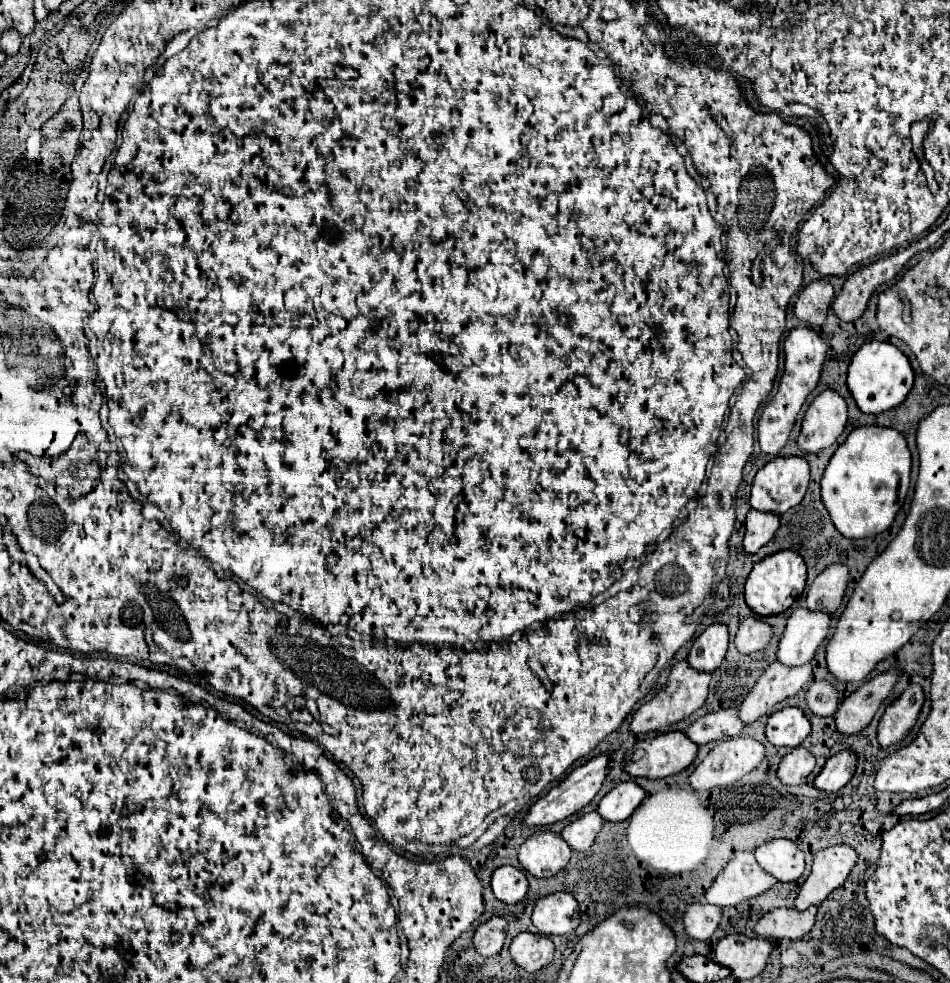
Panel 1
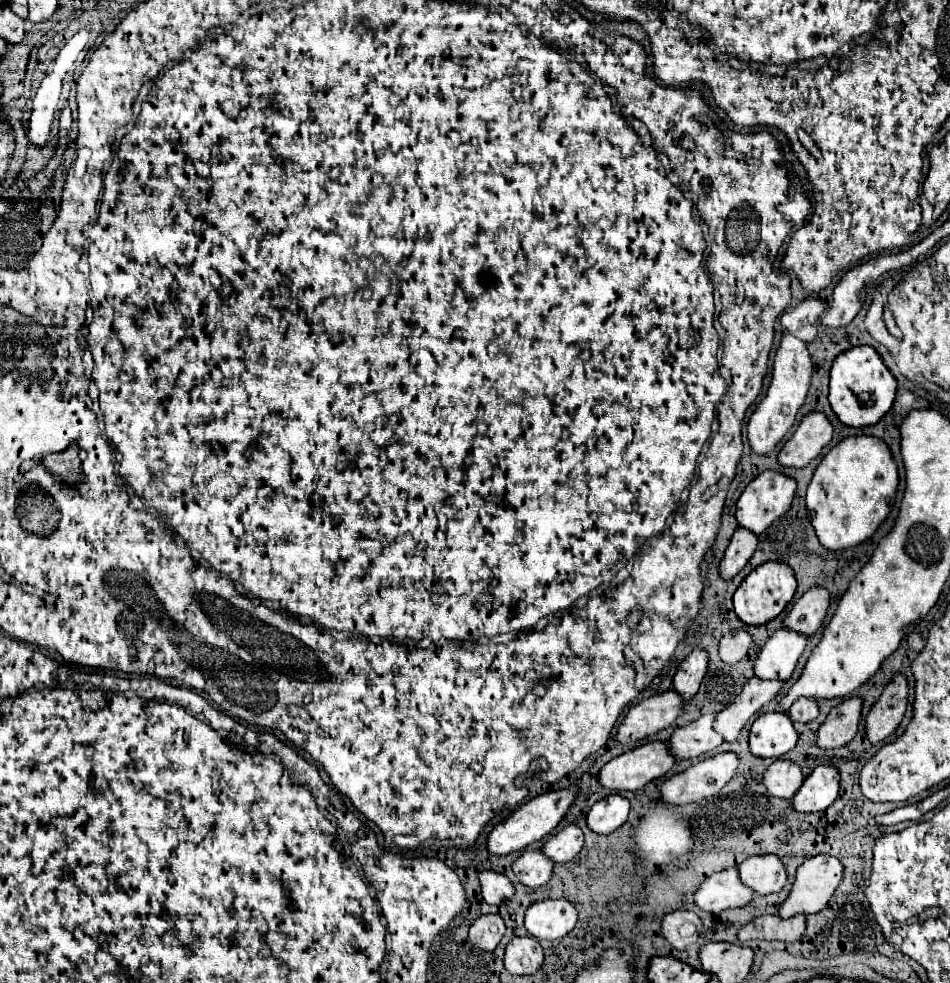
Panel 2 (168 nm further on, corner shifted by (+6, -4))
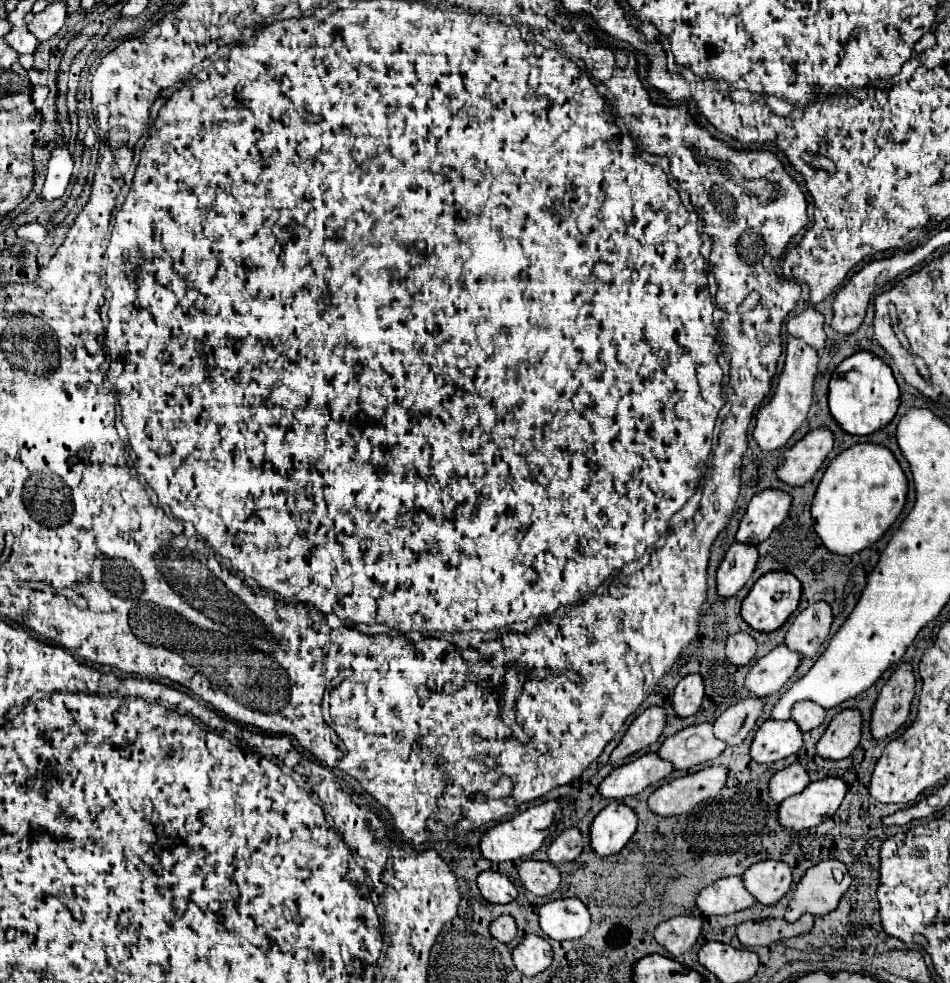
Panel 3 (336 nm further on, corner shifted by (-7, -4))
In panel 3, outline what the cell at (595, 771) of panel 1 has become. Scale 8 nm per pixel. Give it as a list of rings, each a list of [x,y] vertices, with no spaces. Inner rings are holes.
[[[550,800],[550,802],[542,802],[538,806],[528,808],[526,812],[518,814],[516,818],[512,818],[508,822],[500,822],[500,824],[492,826],[480,840],[482,856],[492,862],[508,862],[508,860],[528,858],[542,846],[542,830],[548,830],[556,822],[556,814],[560,814],[560,812],[562,812],[560,804],[556,800]]]

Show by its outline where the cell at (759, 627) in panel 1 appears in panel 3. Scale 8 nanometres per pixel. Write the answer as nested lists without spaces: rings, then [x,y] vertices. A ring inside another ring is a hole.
[[[736,632],[732,636],[728,636],[728,642],[726,642],[726,656],[732,664],[738,664],[738,666],[744,666],[744,664],[750,664],[750,660],[754,658],[756,654],[756,640],[746,634],[746,632]]]

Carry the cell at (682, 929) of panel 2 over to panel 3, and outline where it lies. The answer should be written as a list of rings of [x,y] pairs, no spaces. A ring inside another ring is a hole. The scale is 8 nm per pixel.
[[[676,916],[662,922],[654,936],[670,954],[680,956],[688,952],[702,934],[702,920],[696,916]]]

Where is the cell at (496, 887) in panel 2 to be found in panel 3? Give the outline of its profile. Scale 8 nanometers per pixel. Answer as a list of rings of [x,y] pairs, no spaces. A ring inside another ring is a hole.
[[[486,870],[478,876],[478,888],[482,896],[492,904],[508,904],[518,896],[516,886],[502,874]]]

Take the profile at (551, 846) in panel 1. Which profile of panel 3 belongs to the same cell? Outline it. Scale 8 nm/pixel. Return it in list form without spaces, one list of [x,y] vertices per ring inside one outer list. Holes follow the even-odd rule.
[[[524,860],[518,868],[518,874],[524,888],[536,896],[548,896],[560,886],[560,870],[552,862]]]

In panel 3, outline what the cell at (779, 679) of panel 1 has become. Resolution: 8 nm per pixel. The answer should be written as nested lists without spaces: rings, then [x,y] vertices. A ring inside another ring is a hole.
[[[748,696],[746,700],[726,708],[714,722],[716,738],[724,740],[730,746],[742,744],[748,732],[754,728],[756,720],[764,710],[766,698],[764,696]]]

